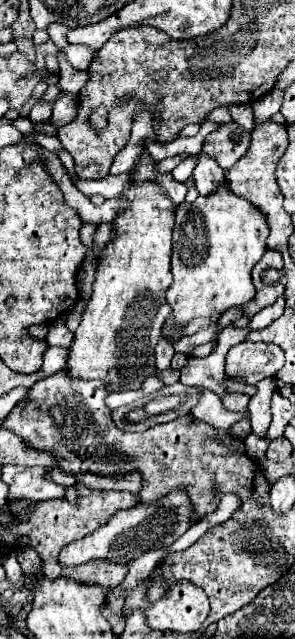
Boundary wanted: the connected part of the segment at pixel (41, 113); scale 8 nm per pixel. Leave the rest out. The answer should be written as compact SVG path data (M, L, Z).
M37 100L35 104L33 104L33 108L31 108L31 112L29 112L29 118L33 120L33 122L45 122L47 118L51 118L51 108L53 108L53 104L45 104L45 100Z

